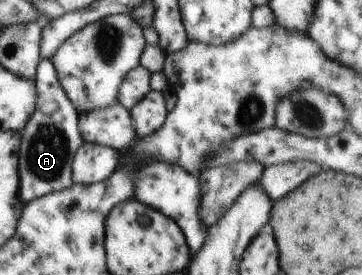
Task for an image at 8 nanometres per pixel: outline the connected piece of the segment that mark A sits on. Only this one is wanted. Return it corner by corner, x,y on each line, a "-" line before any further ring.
41,59
36,75
36,109
28,123
21,130
20,159
20,201
24,206
43,195
62,191
72,185
72,163
75,153
83,144
82,133
78,127
79,111
72,105
62,89
51,59

